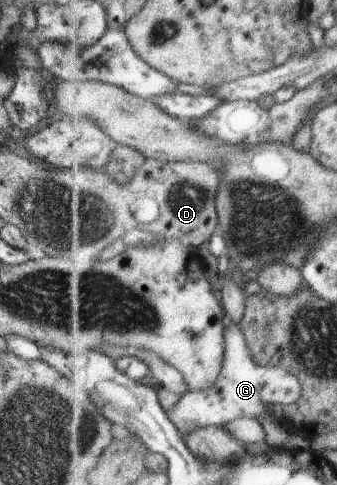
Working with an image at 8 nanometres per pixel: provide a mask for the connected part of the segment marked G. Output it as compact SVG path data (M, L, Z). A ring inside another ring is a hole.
M228 322L225 339L225 361L218 382L206 390L187 391L178 406L169 412L183 435L210 425L233 425L234 421L246 417L261 421L268 414L271 415L271 405L284 408L303 400L304 387L294 373L280 367L262 367L254 360L239 323Z

